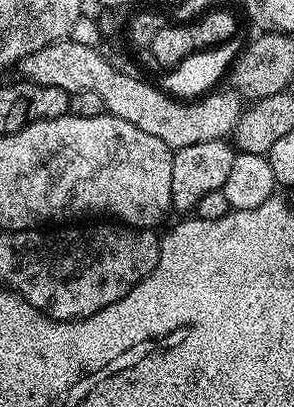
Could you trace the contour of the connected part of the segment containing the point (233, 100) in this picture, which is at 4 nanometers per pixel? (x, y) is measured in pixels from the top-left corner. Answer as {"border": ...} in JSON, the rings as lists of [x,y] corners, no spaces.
{"border":[[[60,39],[57,43],[39,49],[19,64],[24,78],[41,87],[58,87],[67,93],[90,91],[102,98],[108,114],[123,121],[131,121],[135,129],[159,137],[170,149],[199,145],[199,141],[215,141],[232,136],[243,112],[243,99],[232,89],[214,90],[200,101],[182,101],[172,98],[160,86],[145,83],[144,78],[134,79],[111,69],[98,48],[79,45],[73,39]]]}

